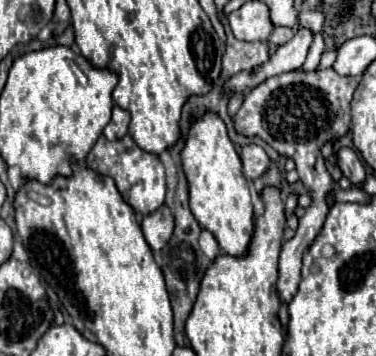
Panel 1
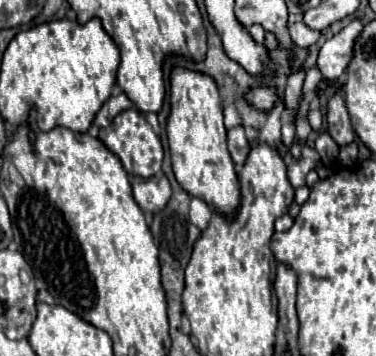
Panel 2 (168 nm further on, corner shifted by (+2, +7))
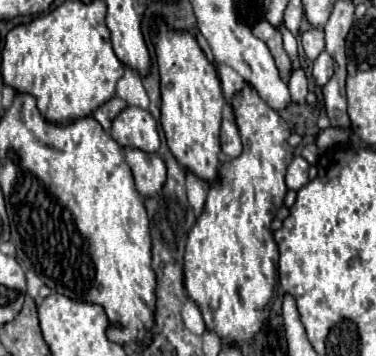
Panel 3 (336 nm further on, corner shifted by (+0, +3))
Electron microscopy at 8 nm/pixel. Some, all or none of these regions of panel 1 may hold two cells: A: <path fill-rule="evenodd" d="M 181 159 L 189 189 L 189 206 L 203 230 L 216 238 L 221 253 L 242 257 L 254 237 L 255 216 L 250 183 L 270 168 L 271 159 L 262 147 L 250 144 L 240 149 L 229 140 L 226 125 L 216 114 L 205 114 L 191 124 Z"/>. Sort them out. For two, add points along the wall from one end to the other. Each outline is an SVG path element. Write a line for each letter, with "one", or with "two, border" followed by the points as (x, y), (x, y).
A: two, border (239, 149), (243, 174), (251, 182)

